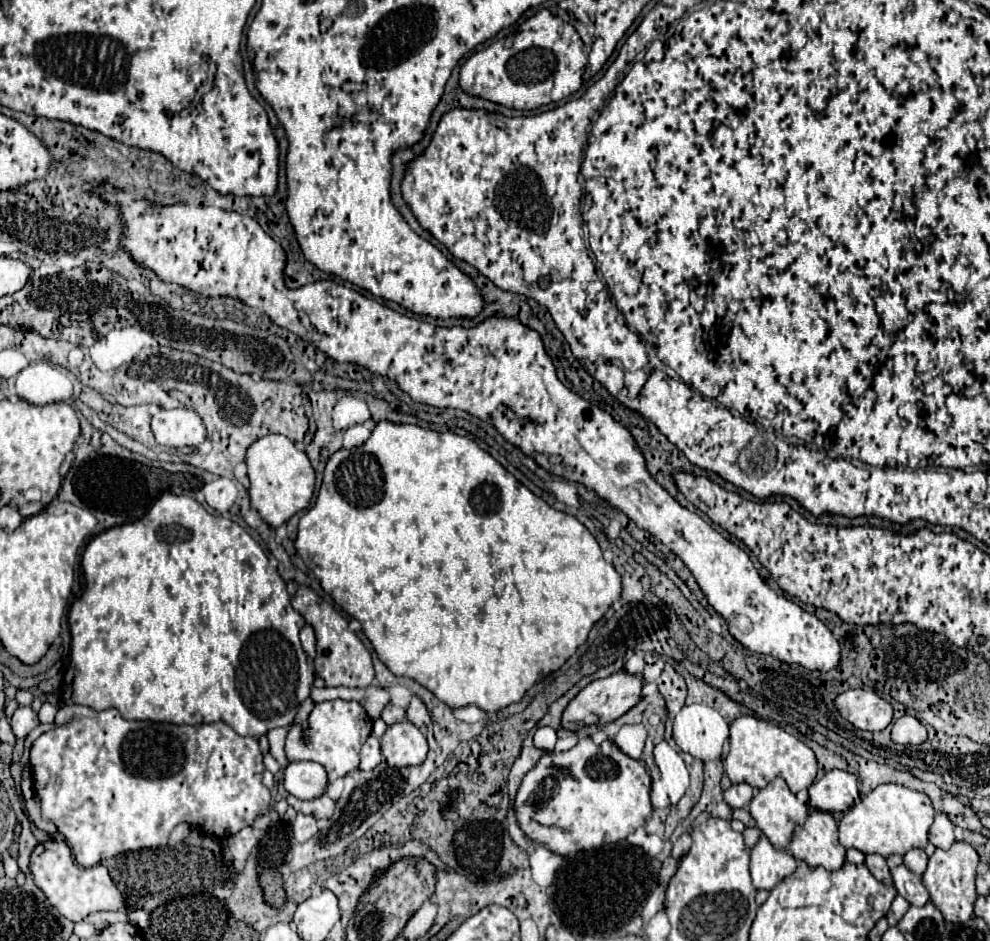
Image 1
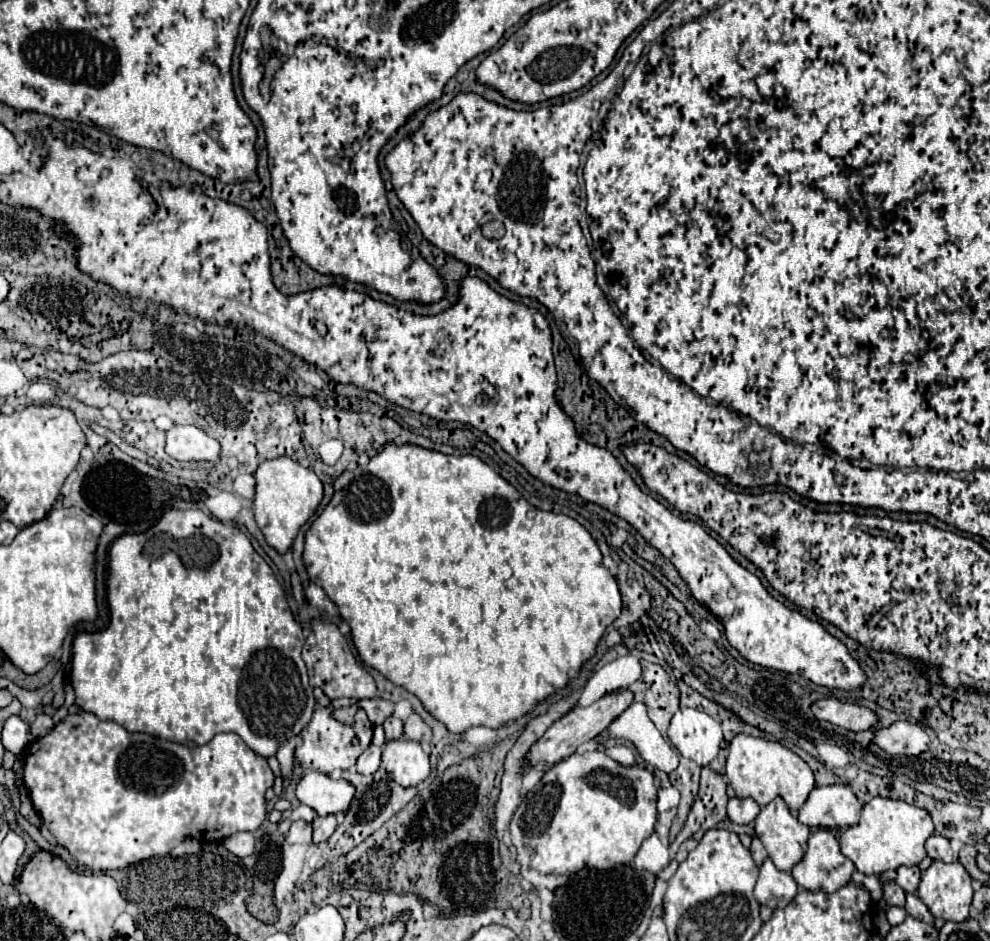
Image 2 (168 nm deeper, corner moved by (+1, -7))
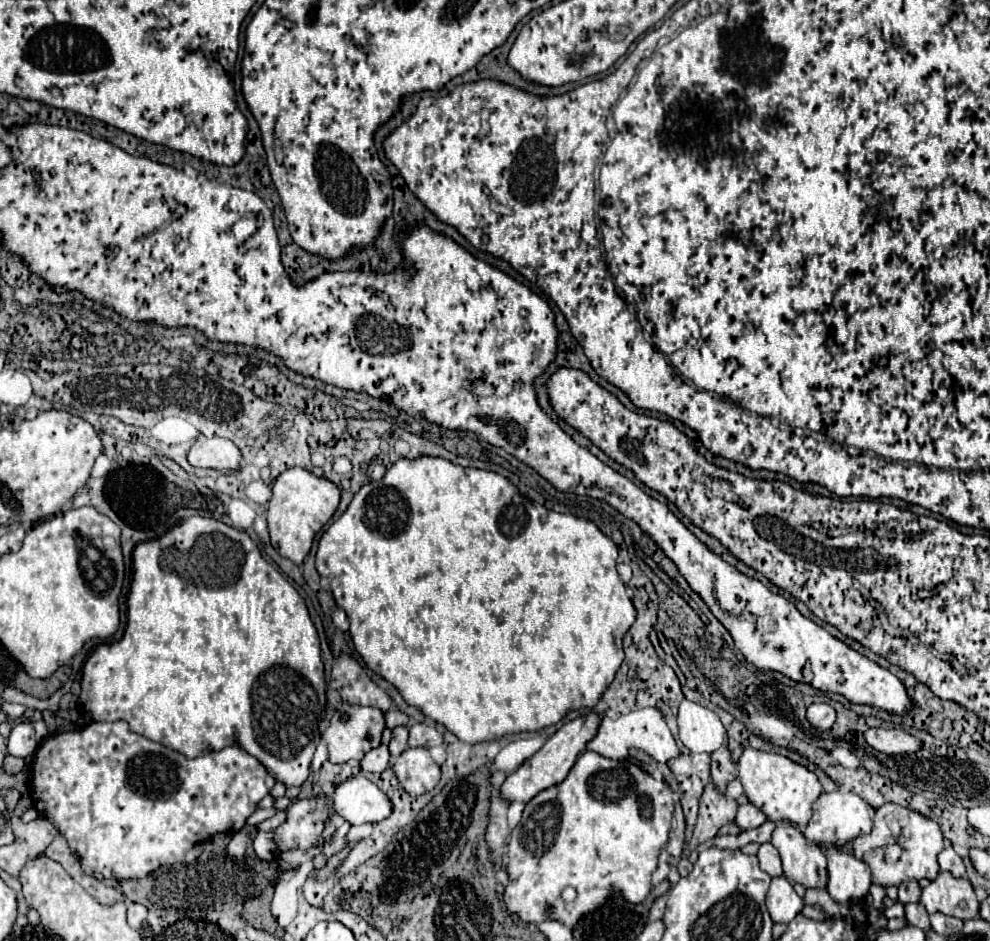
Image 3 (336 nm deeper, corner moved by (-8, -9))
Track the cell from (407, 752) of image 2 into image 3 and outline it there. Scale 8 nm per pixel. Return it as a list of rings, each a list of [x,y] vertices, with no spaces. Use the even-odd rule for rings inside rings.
[[[425,747],[403,751],[403,755],[395,761],[393,771],[401,787],[413,797],[431,791],[439,783],[439,767],[431,761]]]

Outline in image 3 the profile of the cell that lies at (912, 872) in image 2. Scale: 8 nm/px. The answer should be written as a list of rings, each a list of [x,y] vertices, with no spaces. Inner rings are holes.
[[[909,881],[909,883],[901,883],[899,885],[899,897],[897,901],[907,905],[907,903],[919,903],[919,895],[921,895],[921,889],[917,885],[917,881]]]

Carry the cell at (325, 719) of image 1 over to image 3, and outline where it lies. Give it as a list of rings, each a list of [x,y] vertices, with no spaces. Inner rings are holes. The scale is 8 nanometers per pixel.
[[[343,703],[335,711],[335,715],[329,721],[329,727],[323,733],[323,739],[327,741],[327,747],[329,747],[329,761],[331,763],[345,763],[349,759],[361,759],[369,749],[379,747],[383,729],[385,729],[385,717],[379,709]],[[343,713],[347,713],[347,721],[341,721]]]

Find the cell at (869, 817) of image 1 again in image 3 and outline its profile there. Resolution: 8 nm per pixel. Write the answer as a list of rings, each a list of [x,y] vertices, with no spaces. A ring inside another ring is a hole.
[[[885,803],[875,811],[873,831],[861,835],[853,841],[853,853],[857,859],[863,859],[873,873],[873,883],[881,887],[895,885],[899,887],[905,881],[935,879],[939,873],[937,855],[943,851],[943,835],[935,821],[911,811],[907,807]]]

